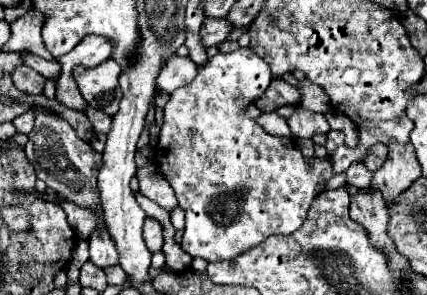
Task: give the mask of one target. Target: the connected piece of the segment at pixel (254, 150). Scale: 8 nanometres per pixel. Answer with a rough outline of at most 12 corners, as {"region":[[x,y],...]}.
{"region":[[223,53],[163,109],[155,165],[193,259],[307,217],[329,159],[245,109],[269,65]]}

